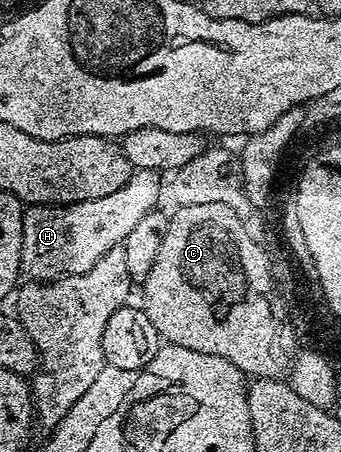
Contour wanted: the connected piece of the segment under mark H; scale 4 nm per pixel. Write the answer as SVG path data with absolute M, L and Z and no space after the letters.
M135 170L124 188L100 200L69 202L66 206L30 206L22 215L22 274L27 279L52 282L70 274L86 274L112 248L126 241L128 232L159 205L162 186L152 170Z

